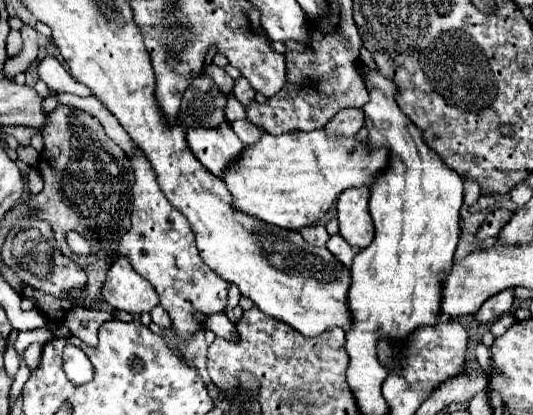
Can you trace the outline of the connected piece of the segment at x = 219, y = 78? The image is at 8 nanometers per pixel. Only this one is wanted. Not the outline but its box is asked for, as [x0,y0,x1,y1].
[203,65,235,95]

